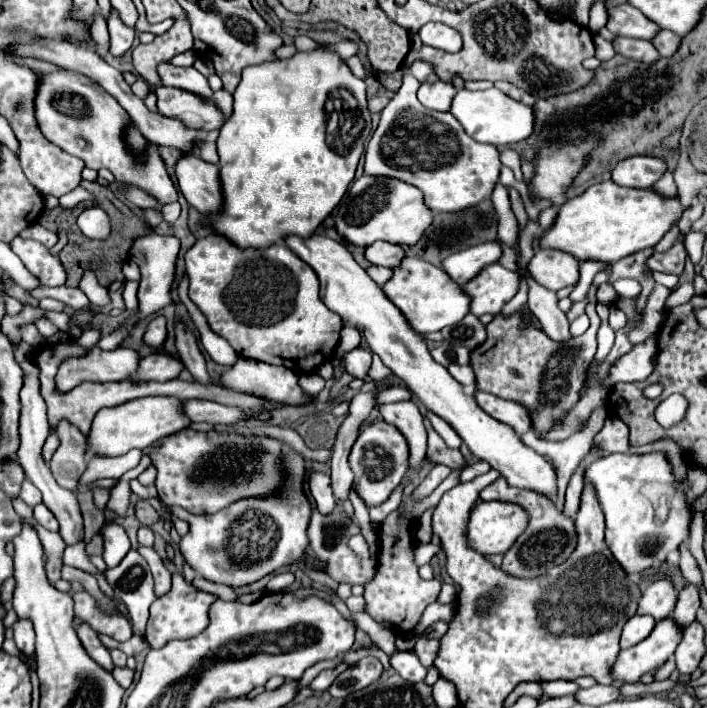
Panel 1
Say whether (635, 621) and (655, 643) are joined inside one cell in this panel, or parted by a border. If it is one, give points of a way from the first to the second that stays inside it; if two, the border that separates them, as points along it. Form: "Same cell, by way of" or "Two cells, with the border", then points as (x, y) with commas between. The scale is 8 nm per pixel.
Two cells, with the border (621, 649), (628, 649), (637, 646), (639, 643), (642, 643), (642, 640), (648, 638), (648, 636), (650, 636), (650, 634), (654, 631), (657, 622)

